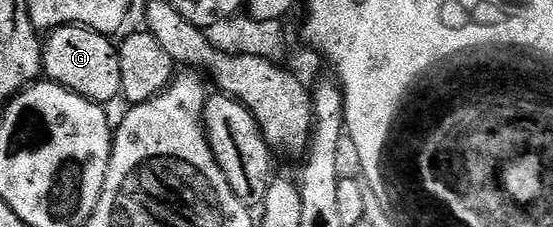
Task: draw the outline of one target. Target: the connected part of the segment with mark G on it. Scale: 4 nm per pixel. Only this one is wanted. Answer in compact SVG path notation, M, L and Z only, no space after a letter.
M65 25L55 28L52 35L42 47L42 71L53 83L59 83L67 91L72 91L76 95L81 95L83 99L89 99L91 103L108 105L111 99L120 99L123 89L122 65L120 64L120 52L117 44L112 44L113 40L109 36L93 31L90 27L79 25Z

